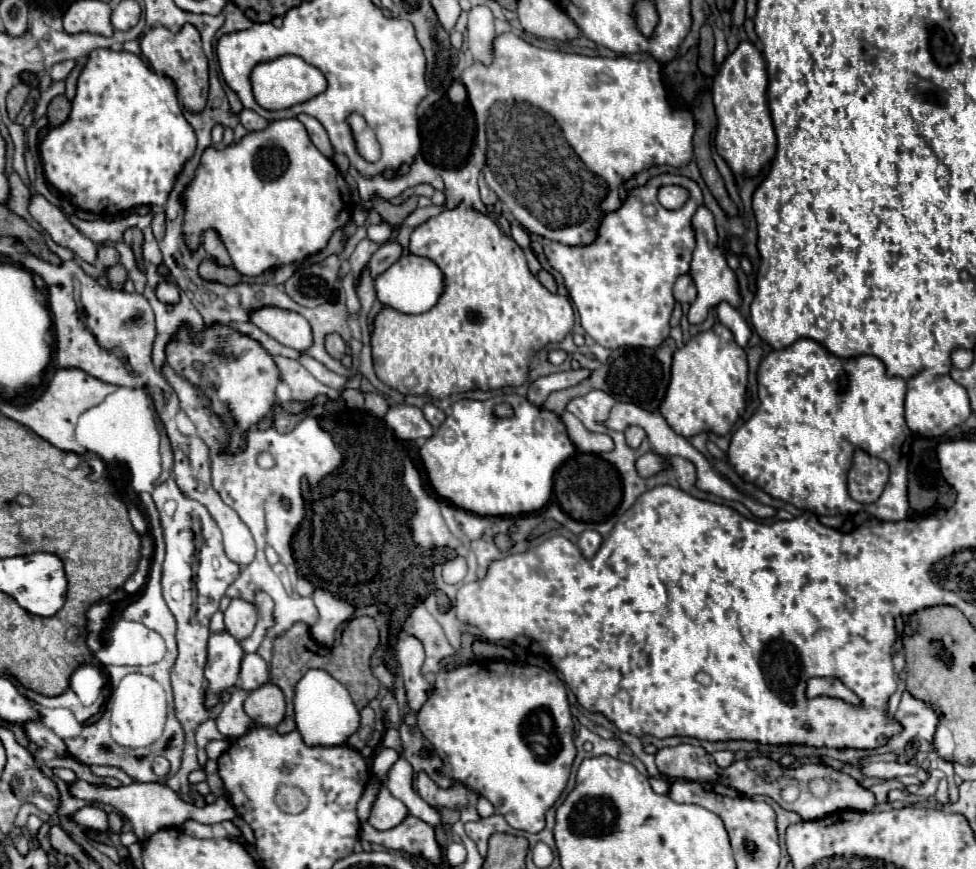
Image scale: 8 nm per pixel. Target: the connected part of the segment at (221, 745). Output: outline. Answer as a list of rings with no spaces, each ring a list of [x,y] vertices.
[[[226,739],[212,740],[206,746],[206,753],[209,759],[217,759],[229,748],[229,741]]]

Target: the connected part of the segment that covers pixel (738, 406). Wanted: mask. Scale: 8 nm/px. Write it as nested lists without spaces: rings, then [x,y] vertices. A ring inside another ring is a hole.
[[[715,323],[709,331],[701,331],[691,337],[673,355],[671,383],[661,403],[661,413],[669,427],[683,437],[691,437],[701,431],[725,435],[745,411],[747,359],[745,351],[735,345],[735,339],[727,335],[729,331],[719,329],[719,323]]]

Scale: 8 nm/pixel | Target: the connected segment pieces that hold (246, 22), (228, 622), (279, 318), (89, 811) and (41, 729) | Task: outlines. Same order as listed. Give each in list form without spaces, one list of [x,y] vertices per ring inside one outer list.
[[[227,1],[225,9],[223,9],[223,15],[225,15],[225,25],[219,29],[219,35],[233,33],[233,31],[243,31],[243,29],[249,29],[253,25],[251,19],[247,19],[245,13],[237,5],[233,5],[231,1]]]
[[[233,599],[231,605],[225,611],[225,629],[237,637],[239,641],[249,637],[255,623],[257,623],[257,605],[243,601],[243,599]]]
[[[263,307],[251,313],[251,323],[255,323],[261,331],[299,353],[307,351],[313,345],[309,323],[299,313],[277,307]]]
[[[87,805],[81,807],[75,815],[73,821],[79,825],[85,825],[89,829],[97,829],[97,831],[107,831],[107,813],[95,805]]]
[[[29,721],[23,725],[27,737],[37,745],[37,747],[47,747],[51,749],[57,757],[67,757],[65,755],[65,743],[61,737],[57,737],[51,729],[47,729],[41,721]]]

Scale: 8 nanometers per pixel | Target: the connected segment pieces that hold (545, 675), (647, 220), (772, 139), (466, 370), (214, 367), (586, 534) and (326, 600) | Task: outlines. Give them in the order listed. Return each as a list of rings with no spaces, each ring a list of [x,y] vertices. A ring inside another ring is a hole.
[[[473,661],[469,665],[459,665],[453,669],[443,669],[437,673],[435,677],[435,685],[433,691],[427,699],[427,703],[421,707],[421,711],[417,713],[417,721],[419,721],[419,729],[423,733],[423,737],[435,747],[437,755],[441,757],[441,761],[445,763],[445,767],[451,773],[453,781],[463,783],[471,793],[481,795],[485,799],[489,799],[495,807],[495,811],[499,811],[505,821],[521,831],[527,833],[539,833],[545,827],[545,813],[549,807],[553,807],[553,803],[559,799],[561,791],[567,785],[567,777],[575,759],[575,745],[573,745],[573,717],[569,711],[569,701],[567,701],[567,693],[565,687],[561,683],[561,679],[541,667],[535,665],[515,665],[515,663],[507,663],[507,661]]]
[[[659,175],[645,187],[635,189],[617,211],[605,215],[593,245],[543,245],[547,263],[561,273],[565,289],[577,307],[581,327],[601,347],[659,347],[669,337],[669,317],[675,305],[673,283],[689,271],[695,249],[691,219],[701,205],[703,195],[695,181],[679,175]],[[663,185],[685,187],[689,191],[685,205],[675,211],[665,209],[658,201]]]
[[[743,41],[735,53],[731,53],[721,65],[719,75],[713,81],[711,97],[717,113],[715,149],[725,159],[729,169],[741,177],[755,177],[775,157],[777,137],[771,121],[771,113],[765,101],[767,69],[761,53],[753,43]]]
[[[469,207],[443,211],[413,231],[409,251],[433,259],[445,273],[447,289],[439,303],[427,313],[405,315],[385,307],[375,317],[375,329],[371,333],[373,367],[377,377],[395,391],[411,395],[429,393],[433,399],[445,399],[453,393],[471,389],[489,391],[523,385],[527,379],[529,357],[547,343],[561,341],[573,329],[575,315],[569,299],[549,293],[537,277],[531,275],[521,247],[511,237],[501,235],[499,227],[487,215]],[[409,377],[417,379],[417,385],[413,385],[411,391],[405,389]]]
[[[217,325],[205,329],[201,345],[191,345],[187,331],[181,331],[179,337],[167,347],[167,363],[177,375],[187,379],[195,387],[211,385],[219,393],[219,401],[223,403],[223,413],[219,413],[219,417],[225,421],[227,429],[231,423],[235,423],[235,429],[229,429],[225,451],[243,451],[251,425],[263,419],[275,405],[275,387],[279,383],[279,371],[271,355],[257,341],[235,333],[231,327]]]
[[[583,531],[581,535],[579,535],[579,543],[577,543],[577,547],[581,549],[581,555],[585,555],[585,559],[591,559],[595,553],[597,553],[597,549],[599,549],[599,545],[601,545],[601,535],[597,533],[597,531]]]
[[[323,589],[315,591],[313,601],[319,611],[319,619],[315,625],[309,627],[309,633],[311,633],[313,641],[321,643],[323,647],[331,647],[337,627],[351,619],[355,607],[351,603],[345,603],[343,599],[337,599],[335,595],[331,595],[329,591],[323,591]]]

